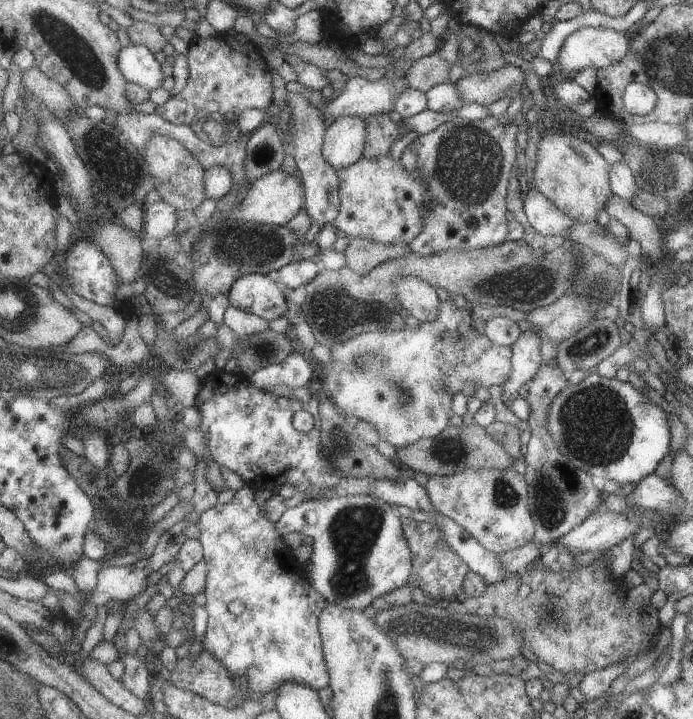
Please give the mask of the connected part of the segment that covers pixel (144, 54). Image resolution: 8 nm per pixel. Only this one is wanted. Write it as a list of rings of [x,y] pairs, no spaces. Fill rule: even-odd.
[[[131,42],[127,47],[122,47],[117,63],[128,83],[138,83],[149,91],[162,87],[164,74],[147,46]]]

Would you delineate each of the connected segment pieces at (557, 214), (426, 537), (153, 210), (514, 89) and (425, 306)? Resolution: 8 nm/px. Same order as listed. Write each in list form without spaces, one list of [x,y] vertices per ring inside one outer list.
[[[530,187],[523,195],[523,209],[532,228],[546,237],[564,237],[566,230],[576,224],[537,188]]]
[[[400,516],[399,519],[412,553],[413,569],[408,577],[408,584],[421,588],[437,600],[451,600],[461,596],[466,575],[470,571],[469,566],[443,539],[438,526],[430,522],[416,521],[412,517]]]
[[[163,202],[144,206],[142,235],[148,238],[166,238],[176,230],[178,211],[175,206]]]
[[[508,63],[499,70],[463,77],[456,84],[466,103],[480,103],[486,107],[504,96],[513,99],[520,95],[526,75],[520,67]]]
[[[408,275],[395,281],[396,294],[401,306],[420,322],[432,322],[438,318],[441,300],[436,289],[426,281]]]

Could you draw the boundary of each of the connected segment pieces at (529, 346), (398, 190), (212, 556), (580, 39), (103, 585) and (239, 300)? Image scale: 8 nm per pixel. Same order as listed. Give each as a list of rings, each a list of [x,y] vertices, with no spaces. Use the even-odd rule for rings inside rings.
[[[532,330],[524,331],[520,334],[520,336],[516,339],[516,342],[511,347],[512,356],[512,372],[510,378],[502,385],[504,390],[503,395],[501,397],[502,402],[505,404],[514,397],[517,397],[521,394],[521,388],[527,386],[528,382],[531,378],[536,374],[538,368],[542,363],[542,355],[540,354],[540,343],[541,336],[537,335]]]
[[[384,155],[377,159],[359,158],[350,166],[337,170],[340,206],[332,223],[340,235],[364,237],[389,245],[408,243],[420,232],[425,217],[429,189],[412,171],[406,171],[398,160]]]
[[[245,483],[230,503],[218,503],[201,512],[196,524],[207,562],[205,608],[209,617],[203,650],[225,666],[238,686],[244,684],[254,695],[265,695],[286,681],[302,683],[320,692],[330,682],[318,628],[320,613],[328,603],[301,573],[301,564],[294,560],[293,550],[282,541],[275,523],[266,518],[254,501],[256,491]]]
[[[580,27],[571,33],[560,49],[556,63],[559,63],[565,72],[581,72],[589,66],[605,69],[607,66],[620,62],[631,50],[640,30],[628,29],[616,31],[604,27]]]
[[[145,563],[128,566],[106,565],[99,571],[99,584],[93,590],[88,602],[98,606],[108,604],[109,600],[132,600],[134,596],[144,591],[151,572]]]
[[[252,273],[232,283],[226,299],[230,306],[265,318],[267,321],[284,316],[287,302],[283,288],[268,275]]]

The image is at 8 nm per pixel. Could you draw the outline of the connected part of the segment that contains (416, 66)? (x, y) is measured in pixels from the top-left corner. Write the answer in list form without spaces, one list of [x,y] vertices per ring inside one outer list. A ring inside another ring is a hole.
[[[440,51],[420,57],[413,62],[412,67],[405,72],[409,88],[427,92],[433,86],[445,83],[450,78],[452,64],[442,58]]]

